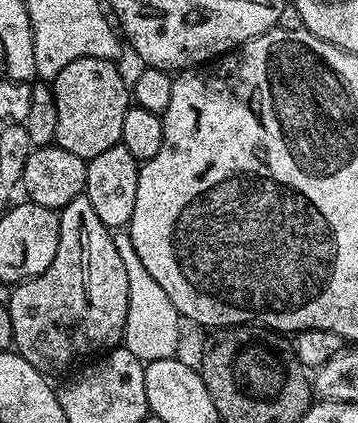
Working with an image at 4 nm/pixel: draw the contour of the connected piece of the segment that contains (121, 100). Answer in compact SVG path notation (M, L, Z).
M83 58L74 60L74 64L66 64L58 76L51 79L54 104L58 104L58 128L55 145L66 148L66 152L74 152L74 156L85 160L106 152L106 148L121 145L122 119L130 105L130 86L120 75L117 63L110 58Z

